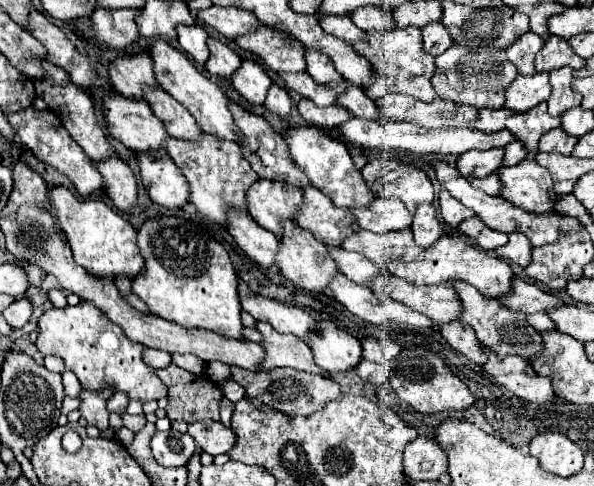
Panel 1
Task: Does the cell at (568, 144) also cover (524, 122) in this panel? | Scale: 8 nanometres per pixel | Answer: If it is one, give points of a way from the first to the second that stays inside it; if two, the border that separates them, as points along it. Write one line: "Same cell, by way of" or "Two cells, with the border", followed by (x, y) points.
Two cells, with the border (538, 152), (538, 143), (539, 140), (542, 138), (542, 135), (550, 131), (550, 129), (561, 127)

